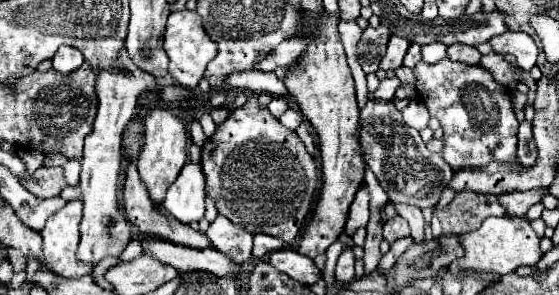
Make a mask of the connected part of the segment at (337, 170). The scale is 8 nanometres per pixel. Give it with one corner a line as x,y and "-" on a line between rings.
320,17
320,25
314,31
314,41
300,55
300,59
290,67
286,75
286,87
294,93
294,99
304,113
304,117
312,123
322,155
322,191
316,203
312,221
308,223
298,251
310,259
326,253
326,249
338,241
340,233
348,221
348,209
354,201
356,191
364,183
366,163
360,155
360,109
356,105
354,95
354,79
350,67
346,63
344,47
338,39
336,17

